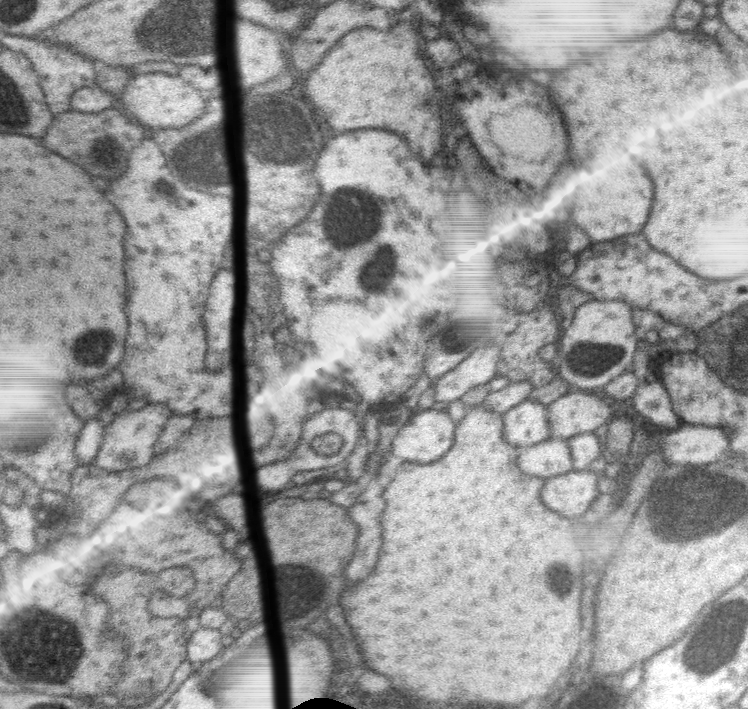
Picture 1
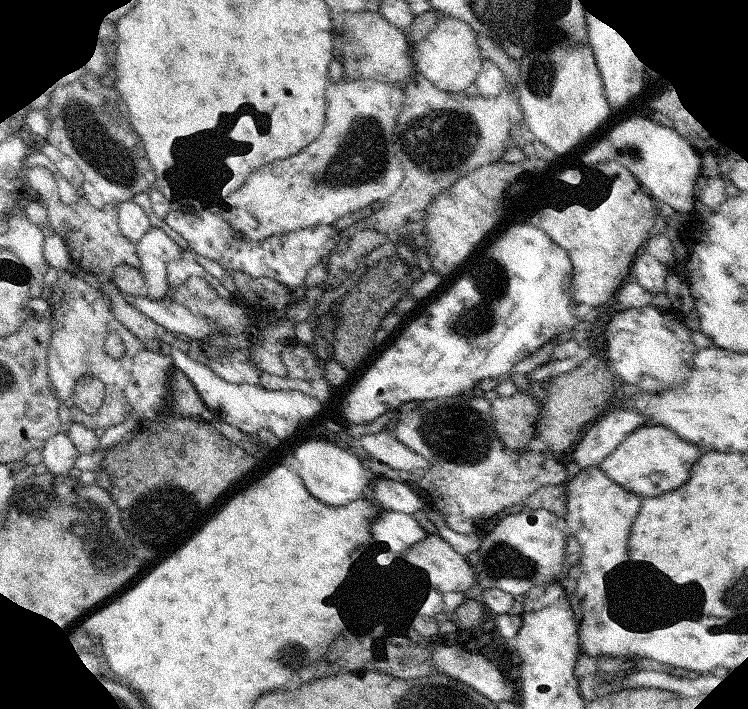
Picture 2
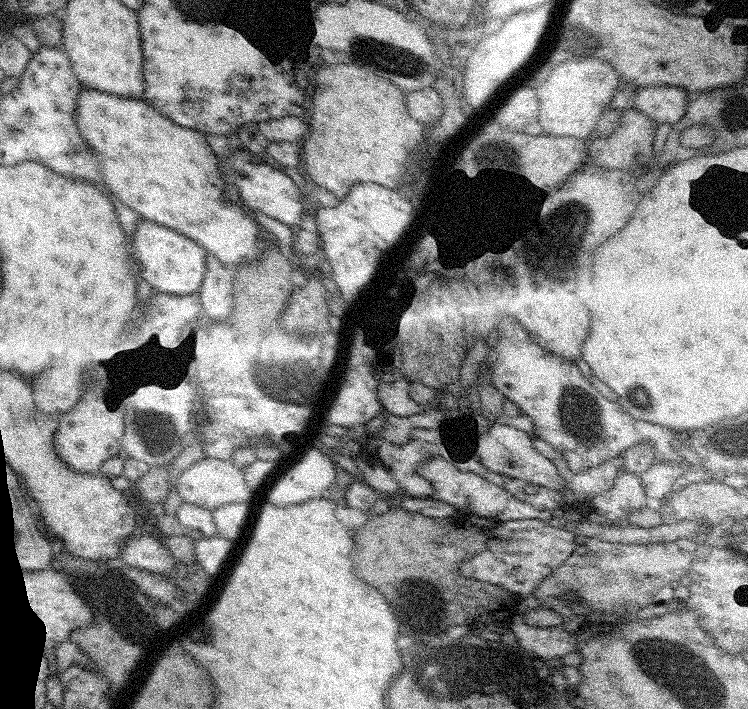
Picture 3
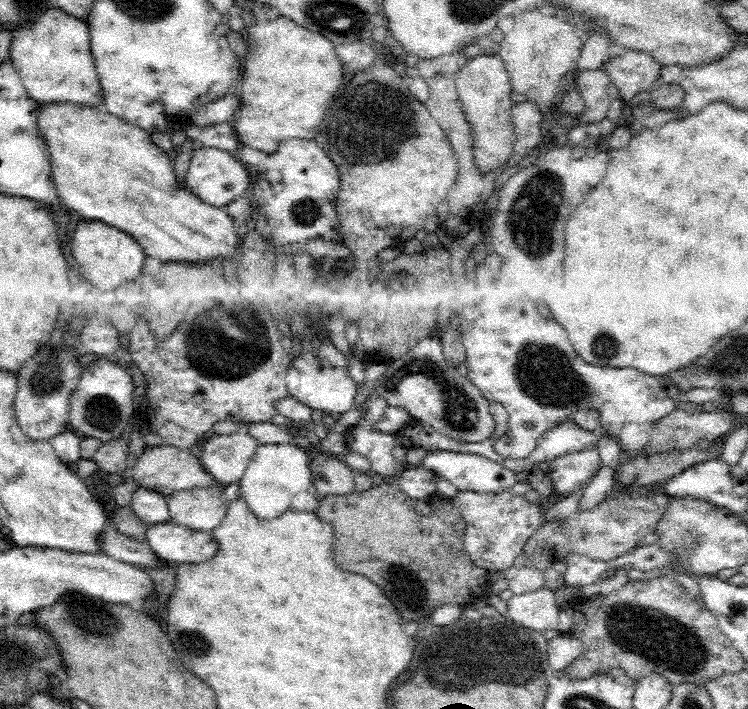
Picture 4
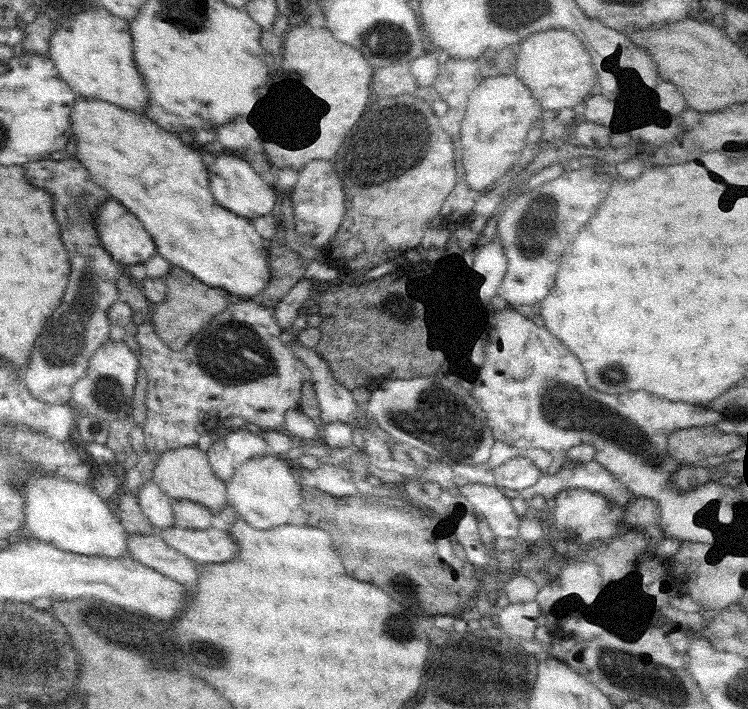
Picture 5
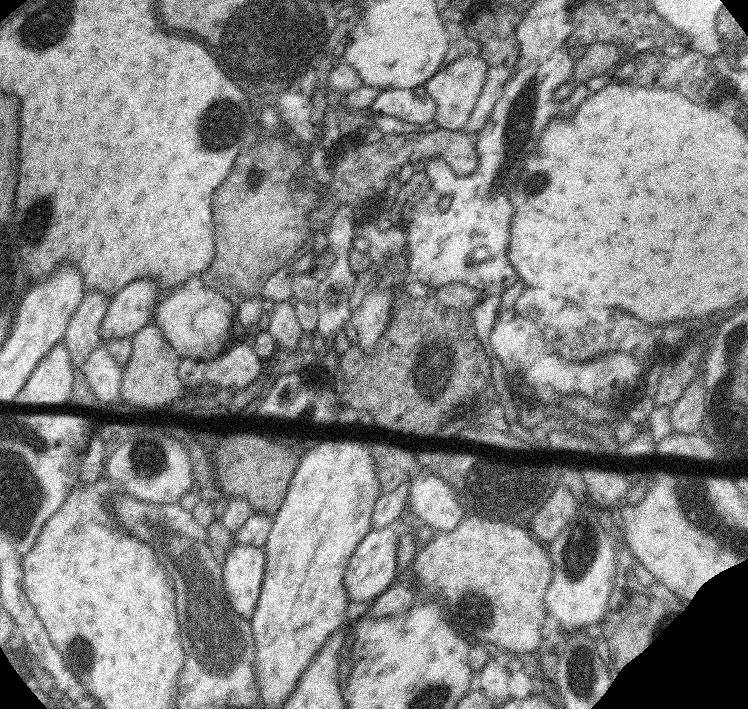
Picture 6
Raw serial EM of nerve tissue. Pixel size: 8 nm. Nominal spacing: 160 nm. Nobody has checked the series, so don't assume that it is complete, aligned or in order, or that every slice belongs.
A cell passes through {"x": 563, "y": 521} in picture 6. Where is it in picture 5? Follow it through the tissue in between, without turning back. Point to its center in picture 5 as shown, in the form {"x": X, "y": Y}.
{"x": 398, "y": 79}

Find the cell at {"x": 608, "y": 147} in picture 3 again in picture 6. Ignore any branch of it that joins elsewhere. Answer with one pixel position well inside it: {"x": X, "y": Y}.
{"x": 686, "y": 412}

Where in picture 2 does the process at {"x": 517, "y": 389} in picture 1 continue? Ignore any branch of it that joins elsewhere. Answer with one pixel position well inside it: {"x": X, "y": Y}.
{"x": 391, "y": 496}

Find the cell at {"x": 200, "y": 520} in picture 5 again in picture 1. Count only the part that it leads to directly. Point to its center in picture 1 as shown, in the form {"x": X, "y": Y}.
{"x": 550, "y": 459}

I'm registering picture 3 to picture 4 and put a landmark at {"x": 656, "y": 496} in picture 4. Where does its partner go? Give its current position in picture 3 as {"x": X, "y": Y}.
{"x": 692, "y": 550}

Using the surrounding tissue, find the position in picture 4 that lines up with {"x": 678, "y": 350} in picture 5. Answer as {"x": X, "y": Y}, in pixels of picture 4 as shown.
{"x": 659, "y": 327}

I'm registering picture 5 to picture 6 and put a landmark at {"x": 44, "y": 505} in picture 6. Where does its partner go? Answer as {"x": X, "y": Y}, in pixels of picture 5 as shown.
{"x": 3, "y": 419}

